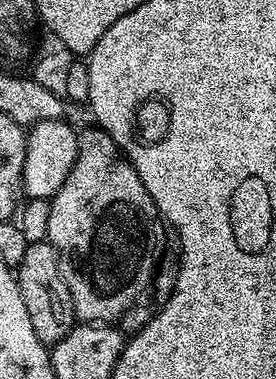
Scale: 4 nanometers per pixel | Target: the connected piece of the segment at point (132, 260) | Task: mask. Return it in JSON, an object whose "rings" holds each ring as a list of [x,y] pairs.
{"rings":[[[91,129],[79,131],[76,139],[76,159],[66,176],[66,180],[48,203],[50,222],[47,241],[51,242],[53,249],[56,250],[60,275],[70,292],[70,300],[77,319],[84,324],[106,324],[115,321],[114,318],[118,317],[123,310],[130,309],[132,301],[147,288],[148,281],[152,278],[152,269],[156,266],[156,218],[158,219],[158,211],[150,192],[146,192],[146,184],[142,184],[138,172],[132,167],[131,162],[121,154],[120,149],[116,147],[115,140],[104,130]]]}

